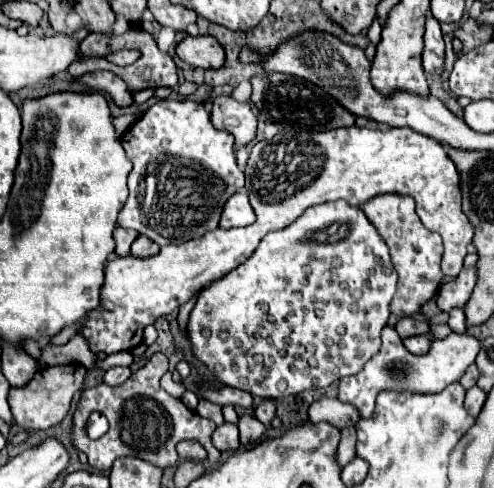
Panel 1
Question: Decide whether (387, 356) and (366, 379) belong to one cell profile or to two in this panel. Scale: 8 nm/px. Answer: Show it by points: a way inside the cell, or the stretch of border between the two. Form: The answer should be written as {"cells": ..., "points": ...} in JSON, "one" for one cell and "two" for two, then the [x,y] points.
{"cells":"one","points":[[373,368]]}

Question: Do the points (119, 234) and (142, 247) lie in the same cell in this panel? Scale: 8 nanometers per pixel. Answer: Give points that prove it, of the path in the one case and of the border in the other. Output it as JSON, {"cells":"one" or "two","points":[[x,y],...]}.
{"cells":"two","points":[[131,254],[132,243],[136,240],[136,237],[138,237],[139,234]]}

